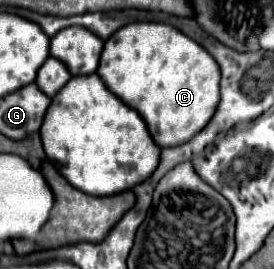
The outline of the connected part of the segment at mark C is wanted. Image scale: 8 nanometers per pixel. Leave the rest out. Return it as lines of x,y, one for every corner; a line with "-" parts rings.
137,21
117,29
105,41
97,73
103,83
111,91
115,91
115,95
119,95
143,117
151,137
159,147
177,147
181,143
187,143
195,133
205,129
205,125
211,121
213,113
219,107
219,65
211,55
207,55
207,51
203,51
203,47
199,47
197,41
167,23

